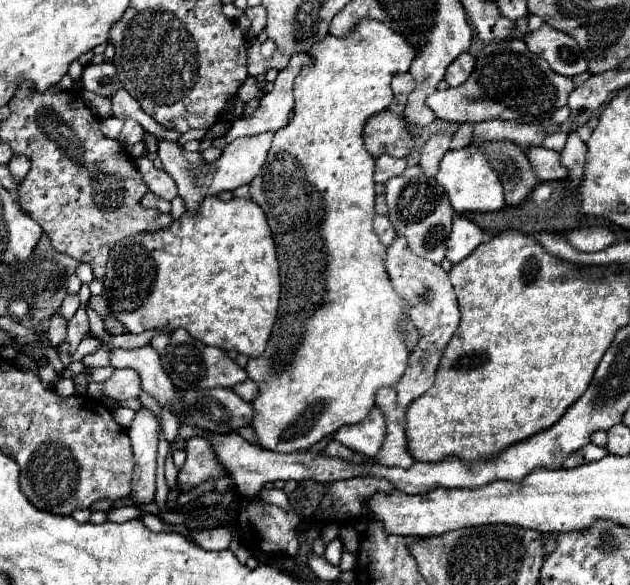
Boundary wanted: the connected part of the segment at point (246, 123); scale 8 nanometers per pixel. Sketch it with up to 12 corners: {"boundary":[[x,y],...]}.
{"boundary":[[294,54],[280,70],[250,118],[232,122],[228,134],[211,146],[234,138],[276,132],[288,124],[294,106],[292,86],[310,62]]}

